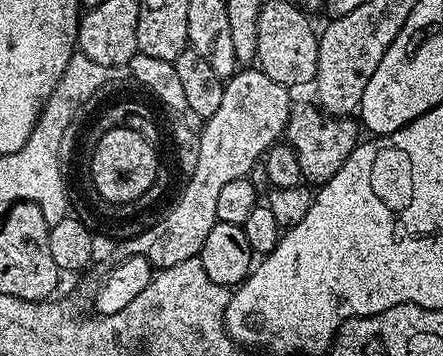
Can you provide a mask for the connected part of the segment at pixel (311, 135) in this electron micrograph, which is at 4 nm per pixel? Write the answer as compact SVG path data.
M296 103L292 107L285 140L293 146L297 154L297 162L301 162L304 181L315 186L322 186L329 178L333 178L333 174L337 174L337 170L341 170L341 166L345 166L345 158L349 158L356 144L360 143L361 128L354 119L345 116L330 116L322 108L314 103L311 104Z

